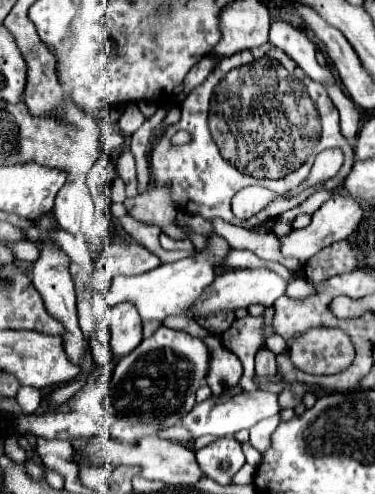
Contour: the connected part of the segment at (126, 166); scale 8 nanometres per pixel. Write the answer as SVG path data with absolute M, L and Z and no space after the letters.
M125 149L117 161L117 173L121 175L121 179L125 181L125 193L127 197L135 197L139 195L137 191L137 171L135 171L135 159L131 155L129 149Z

